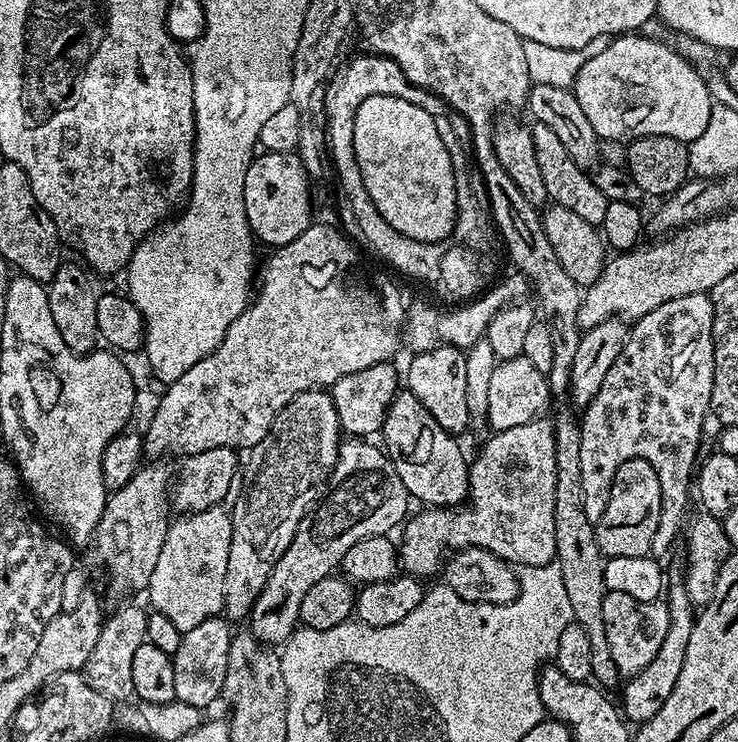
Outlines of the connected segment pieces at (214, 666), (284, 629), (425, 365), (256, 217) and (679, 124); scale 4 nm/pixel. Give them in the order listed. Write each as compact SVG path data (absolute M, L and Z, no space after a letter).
M223 615L211 616L206 622L198 622L194 630L183 633L177 652L171 655L176 699L201 710L207 710L216 699L218 701L221 699L226 680L226 662L230 658L230 642L234 635L233 629L230 630L228 627L230 627L229 621Z
M360 438L341 443L330 487L302 518L290 546L282 558L278 558L262 594L252 607L250 631L261 644L280 646L292 637L300 624L300 607L306 590L310 590L314 582L322 582L322 578L333 575L354 542L371 536L388 536L391 528L399 529L405 523L410 512L408 491L402 486L402 478L398 478L392 461L377 445L376 448L372 442Z
M439 344L428 352L418 352L411 357L406 372L407 391L413 392L434 414L434 422L442 426L442 430L453 434L468 432L470 425L466 406L466 356L461 349L452 348L448 344Z
M264 152L253 159L246 170L246 186L244 187L244 201L246 202L246 218L252 230L253 237L264 244L279 246L286 242L294 242L302 230L306 230L313 223L312 192L308 189L310 177L304 164L296 152Z
M621 34L611 41L608 50L596 55L582 66L574 83L578 106L590 118L601 140L631 142L644 136L662 135L685 142L696 140L707 129L714 103L708 92L707 79L700 77L697 65L680 57L662 41L641 34Z

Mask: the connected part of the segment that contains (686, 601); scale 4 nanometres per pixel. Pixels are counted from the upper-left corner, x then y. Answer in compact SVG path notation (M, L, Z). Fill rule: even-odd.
M668 568L666 572L667 588L666 603L670 614L670 630L666 632L666 638L662 640L662 646L658 648L658 654L654 656L654 662L646 666L637 676L627 677L624 688L624 704L622 703L622 715L629 725L639 726L650 722L666 698L670 698L670 690L674 690L674 682L678 682L678 674L682 674L682 662L686 662L686 645L690 643L690 634L694 623L694 605L692 596L688 592L687 583L681 582L682 572L676 568Z

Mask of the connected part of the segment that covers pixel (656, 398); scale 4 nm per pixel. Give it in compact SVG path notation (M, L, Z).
M707 292L674 298L637 319L631 325L628 338L622 346L622 354L614 358L614 366L610 366L606 378L602 378L598 394L582 412L582 495L585 496L586 518L594 522L602 518L602 510L606 510L606 502L610 498L614 470L618 470L618 466L622 466L622 462L630 458L646 458L652 463L654 470L658 470L658 482L662 482L662 518L658 526L658 548L664 552L671 550L676 534L679 530L681 533L685 523L684 511L688 508L688 495L691 497L694 492L694 473L701 455L700 436L705 435L704 419L712 408L713 326L714 306L712 297Z

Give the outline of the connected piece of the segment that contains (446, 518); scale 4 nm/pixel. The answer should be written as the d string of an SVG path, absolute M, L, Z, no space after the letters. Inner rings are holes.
M537 418L491 435L476 461L469 463L465 503L450 508L428 506L417 516L407 517L398 544L400 567L407 575L437 575L446 557L462 548L490 550L513 566L540 568L555 561L554 486L558 466L554 462L551 419Z

